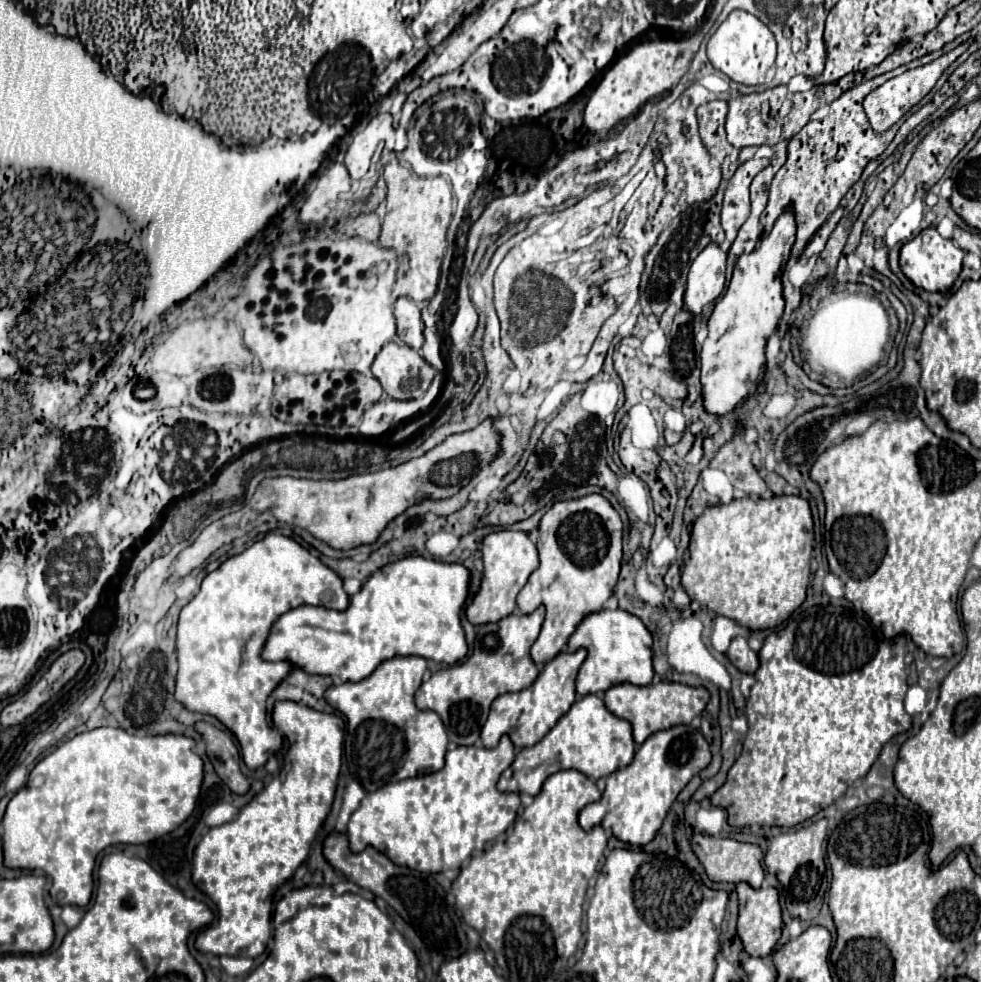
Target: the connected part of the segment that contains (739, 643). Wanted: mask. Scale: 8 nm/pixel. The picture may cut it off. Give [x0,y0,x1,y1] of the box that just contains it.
[726,636,758,674]

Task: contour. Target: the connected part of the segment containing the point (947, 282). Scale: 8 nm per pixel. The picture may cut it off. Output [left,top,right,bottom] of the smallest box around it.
[900,226,964,294]

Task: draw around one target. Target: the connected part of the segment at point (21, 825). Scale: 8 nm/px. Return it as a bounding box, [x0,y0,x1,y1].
[4,728,204,906]

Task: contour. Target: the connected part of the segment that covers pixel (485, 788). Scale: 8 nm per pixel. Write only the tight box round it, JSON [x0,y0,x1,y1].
[348,736,520,874]

